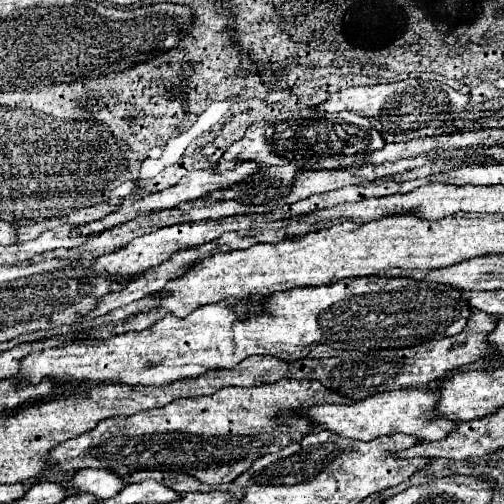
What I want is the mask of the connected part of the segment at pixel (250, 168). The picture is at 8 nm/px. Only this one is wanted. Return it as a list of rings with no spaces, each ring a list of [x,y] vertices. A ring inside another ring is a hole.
[[[241,162],[241,164],[237,164],[233,170],[227,170],[227,172],[209,172],[209,170],[191,172],[191,174],[187,174],[187,176],[183,176],[175,186],[171,186],[171,188],[167,188],[167,190],[163,190],[163,192],[149,194],[149,196],[145,196],[145,198],[141,198],[141,200],[135,200],[135,202],[131,202],[131,204],[125,204],[125,206],[121,206],[119,210],[107,214],[105,218],[97,220],[97,222],[89,222],[89,224],[77,226],[71,236],[76,237],[81,236],[81,234],[97,234],[97,232],[101,232],[101,230],[107,230],[107,228],[113,228],[113,226],[117,226],[117,224],[123,224],[123,222],[127,222],[127,220],[131,220],[133,216],[151,214],[151,212],[157,212],[157,210],[173,208],[173,206],[177,206],[177,204],[181,204],[181,202],[197,200],[197,198],[201,198],[201,196],[207,194],[207,192],[213,192],[213,190],[217,190],[217,188],[227,188],[227,186],[233,186],[233,184],[245,180],[245,178],[247,178],[249,174],[253,174],[257,168],[259,168],[257,162]]]

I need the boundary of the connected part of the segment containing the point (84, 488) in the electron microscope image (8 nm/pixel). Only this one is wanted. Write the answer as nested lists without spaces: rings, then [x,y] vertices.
[[[83,468],[71,478],[71,488],[77,492],[91,492],[97,498],[113,498],[119,490],[123,490],[127,482],[105,468]]]

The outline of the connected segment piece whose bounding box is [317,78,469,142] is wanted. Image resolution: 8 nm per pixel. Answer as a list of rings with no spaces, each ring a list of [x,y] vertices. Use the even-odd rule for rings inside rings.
[[[409,78],[409,80],[401,80],[393,84],[339,90],[331,94],[325,104],[317,106],[317,110],[321,112],[343,112],[343,110],[357,112],[359,116],[365,116],[373,122],[373,128],[385,138],[385,142],[407,142],[413,138],[451,134],[453,126],[449,126],[449,122],[453,120],[455,112],[467,106],[467,102],[469,102],[469,96],[459,94],[453,88],[445,88],[441,86],[441,82]]]

